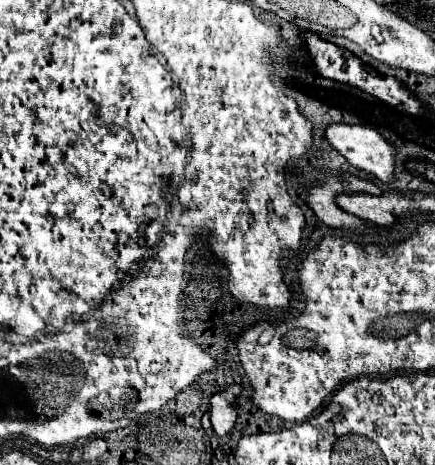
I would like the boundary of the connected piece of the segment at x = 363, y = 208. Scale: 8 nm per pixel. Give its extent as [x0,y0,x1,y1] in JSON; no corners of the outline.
[335,193,395,225]

